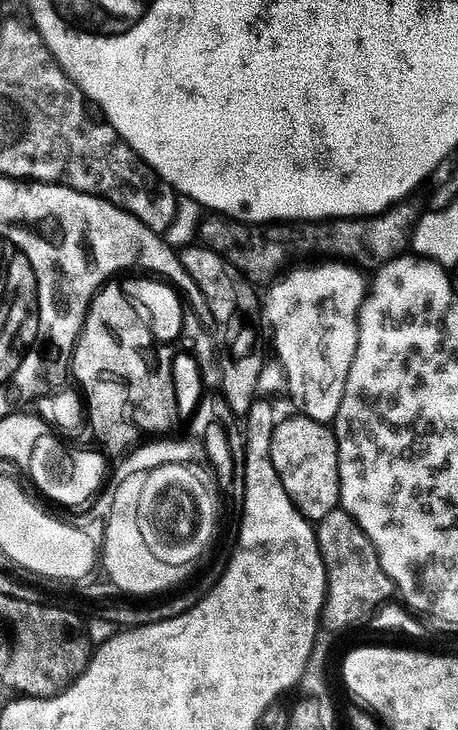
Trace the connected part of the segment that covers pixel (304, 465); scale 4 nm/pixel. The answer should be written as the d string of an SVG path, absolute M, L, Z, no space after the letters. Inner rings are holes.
M303 414L277 419L270 439L270 462L290 494L290 502L310 522L319 522L338 507L340 479L338 478L338 446L335 431L327 423L312 420Z

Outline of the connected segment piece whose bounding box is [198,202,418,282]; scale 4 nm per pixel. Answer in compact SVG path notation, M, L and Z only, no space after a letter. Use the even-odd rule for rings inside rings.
M408 202L393 204L377 216L312 222L305 227L308 229L305 230L304 236L298 237L297 240L295 234L288 229L291 227L280 222L251 225L223 214L208 214L201 219L198 240L205 248L222 254L222 258L226 258L226 262L233 264L248 280L268 282L285 267L284 252L294 251L296 244L308 252L329 252L332 255L329 257L343 258L348 262L383 262L401 255L409 247L412 230L416 227L418 219L418 212L410 205Z

